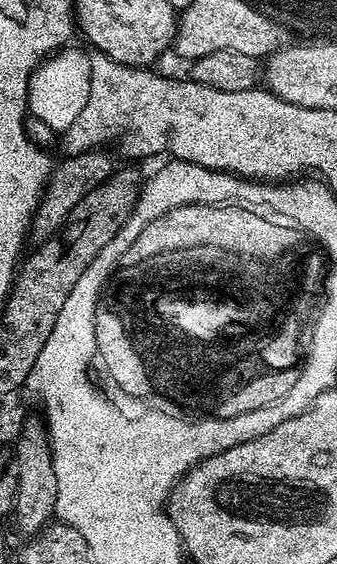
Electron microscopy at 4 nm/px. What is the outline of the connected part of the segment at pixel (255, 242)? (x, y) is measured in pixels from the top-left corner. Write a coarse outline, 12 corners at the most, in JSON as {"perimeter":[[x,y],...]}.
{"perimeter":[[197,202],[156,216],[126,262],[174,246],[289,254],[297,229],[254,208]]}

